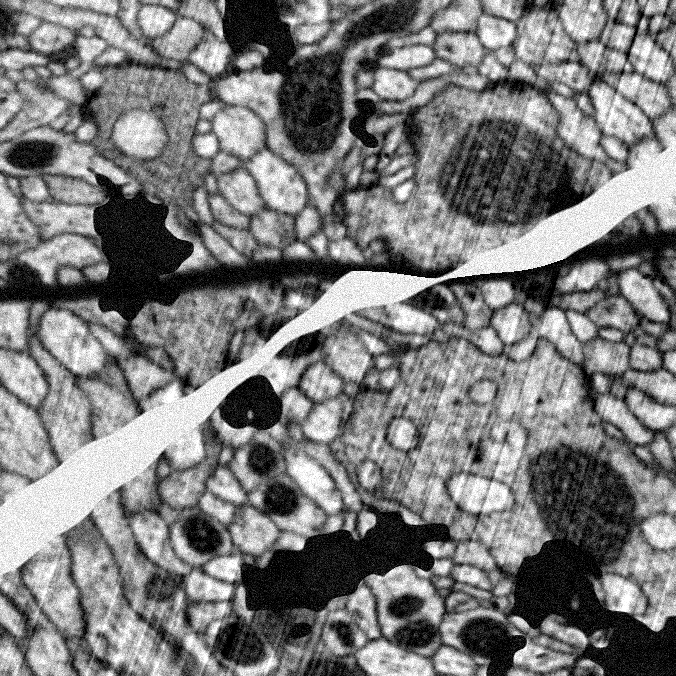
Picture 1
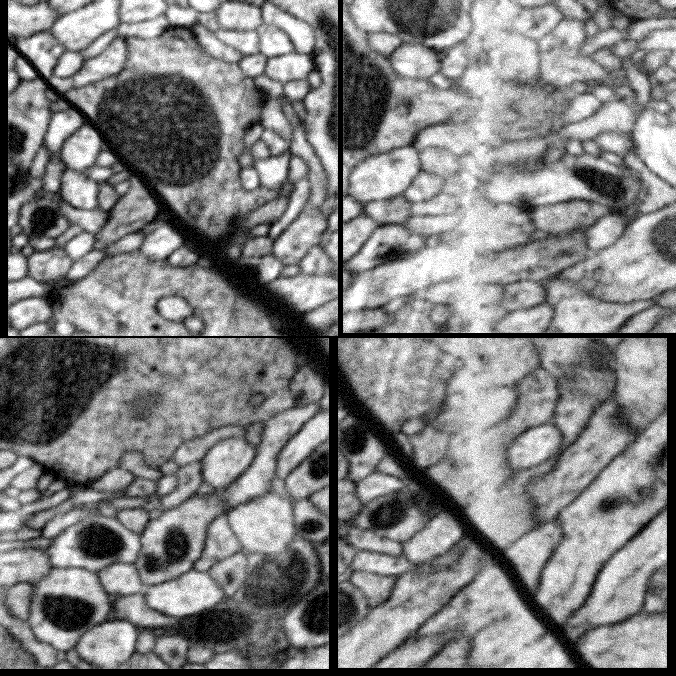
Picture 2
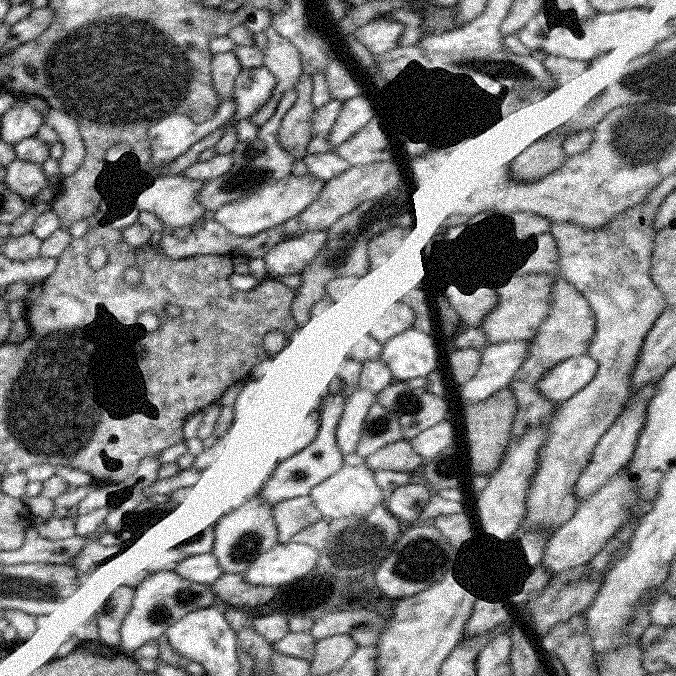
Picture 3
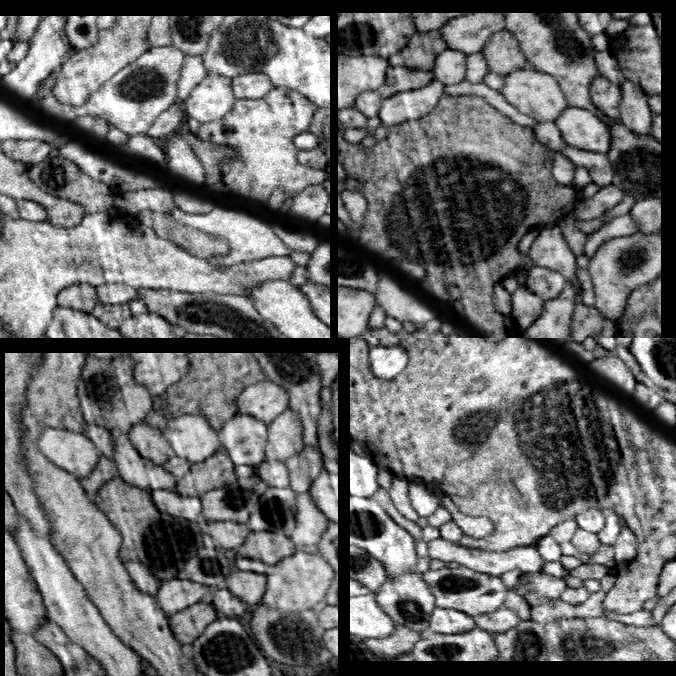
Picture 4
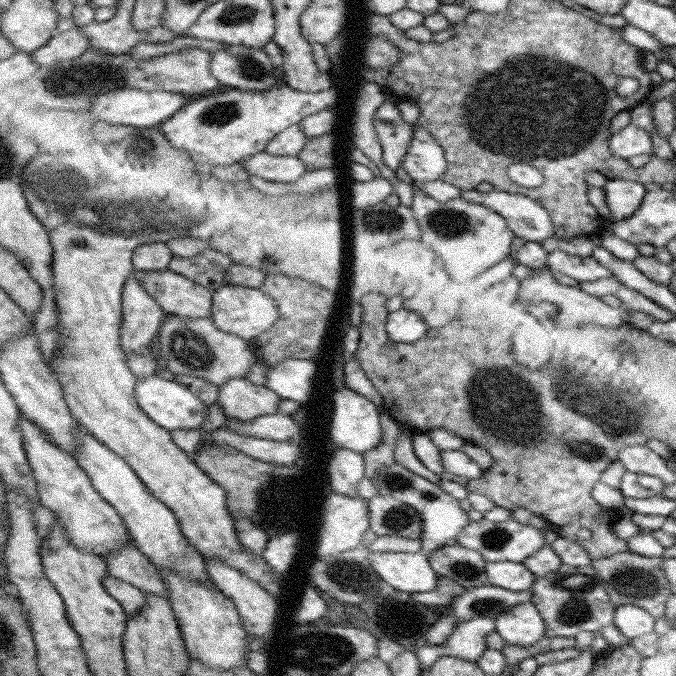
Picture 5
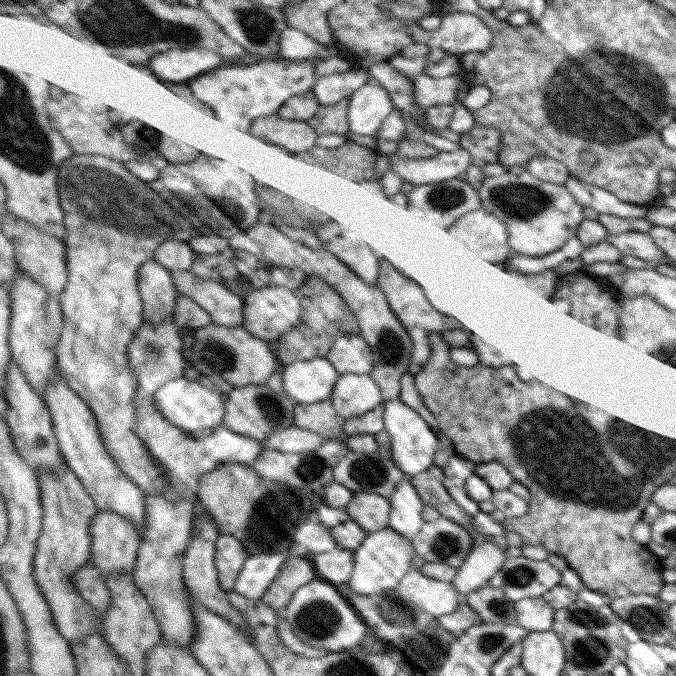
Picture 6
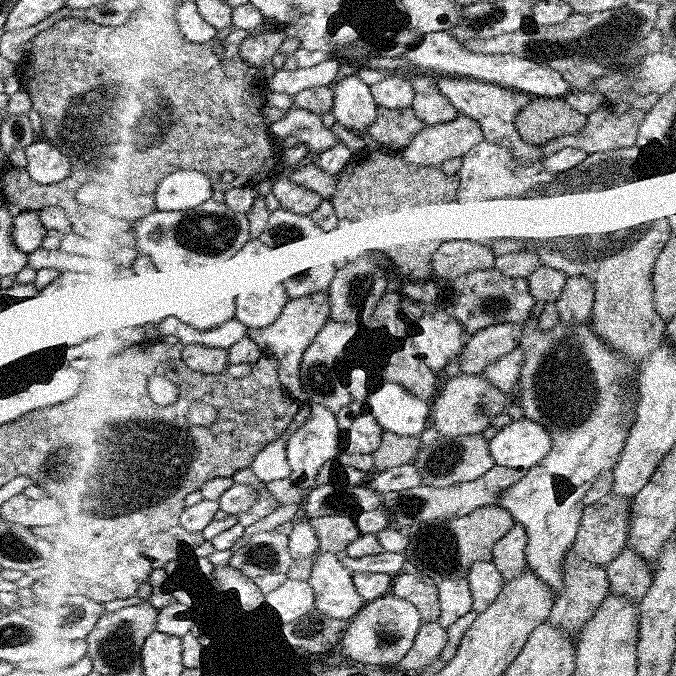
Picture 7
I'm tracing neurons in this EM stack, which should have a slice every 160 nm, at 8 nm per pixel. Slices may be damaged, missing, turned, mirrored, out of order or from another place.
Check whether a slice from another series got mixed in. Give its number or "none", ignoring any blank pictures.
none

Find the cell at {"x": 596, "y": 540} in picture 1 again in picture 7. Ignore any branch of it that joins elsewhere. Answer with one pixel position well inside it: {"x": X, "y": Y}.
{"x": 126, "y": 462}

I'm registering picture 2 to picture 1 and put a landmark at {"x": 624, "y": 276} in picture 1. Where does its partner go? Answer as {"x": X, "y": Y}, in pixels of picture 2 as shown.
{"x": 45, "y": 193}

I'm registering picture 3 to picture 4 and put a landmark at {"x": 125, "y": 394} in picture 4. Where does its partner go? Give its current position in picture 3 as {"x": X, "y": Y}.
{"x": 490, "y": 320}

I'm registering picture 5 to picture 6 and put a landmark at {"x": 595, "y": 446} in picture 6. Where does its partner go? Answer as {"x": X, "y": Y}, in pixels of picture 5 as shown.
{"x": 551, "y": 401}

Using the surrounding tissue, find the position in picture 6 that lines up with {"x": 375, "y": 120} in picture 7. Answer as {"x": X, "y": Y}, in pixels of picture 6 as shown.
{"x": 350, "y": 108}

